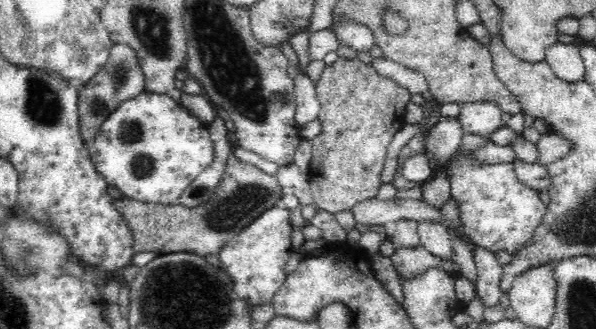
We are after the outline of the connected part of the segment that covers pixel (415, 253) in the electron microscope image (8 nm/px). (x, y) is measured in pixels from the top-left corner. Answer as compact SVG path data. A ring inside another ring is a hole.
M422 245L410 247L410 249L398 249L390 259L398 271L398 279L414 279L422 275L422 271L426 269L444 269L448 273L458 271L458 265L454 261L448 263L444 259L438 259L430 251L426 251Z

